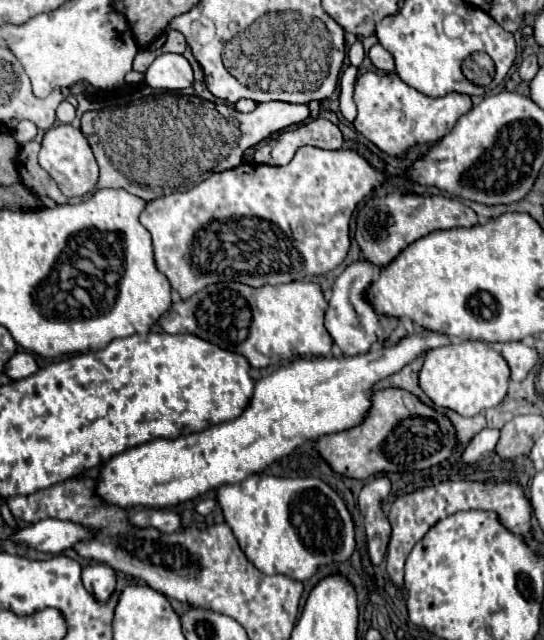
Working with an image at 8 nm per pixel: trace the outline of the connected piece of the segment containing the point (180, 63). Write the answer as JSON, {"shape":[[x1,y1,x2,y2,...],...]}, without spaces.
{"shape":[[161,54,145,72,145,82,159,90,183,90,193,84,191,64,181,54]]}

